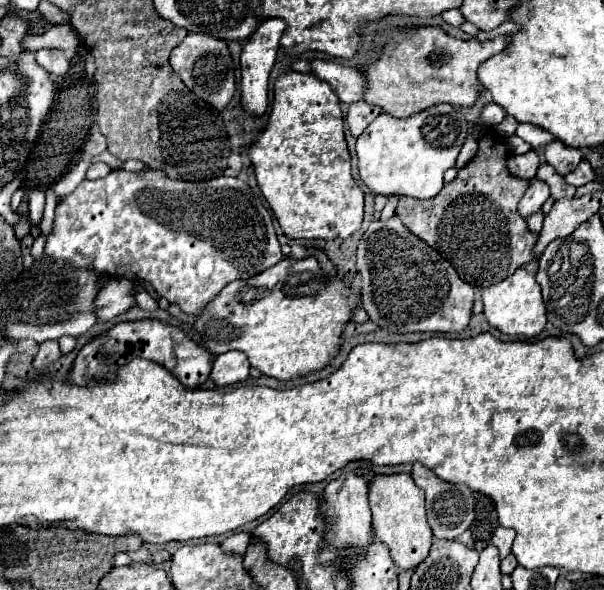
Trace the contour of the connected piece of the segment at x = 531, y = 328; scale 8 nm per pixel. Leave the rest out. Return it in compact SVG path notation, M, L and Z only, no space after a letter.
M518 268L512 276L506 280L492 284L482 290L482 304L484 304L484 316L490 322L490 326L498 328L502 334L522 334L528 338L538 336L544 330L546 324L546 306L542 302L540 286L534 280L534 274L526 272L524 268Z

